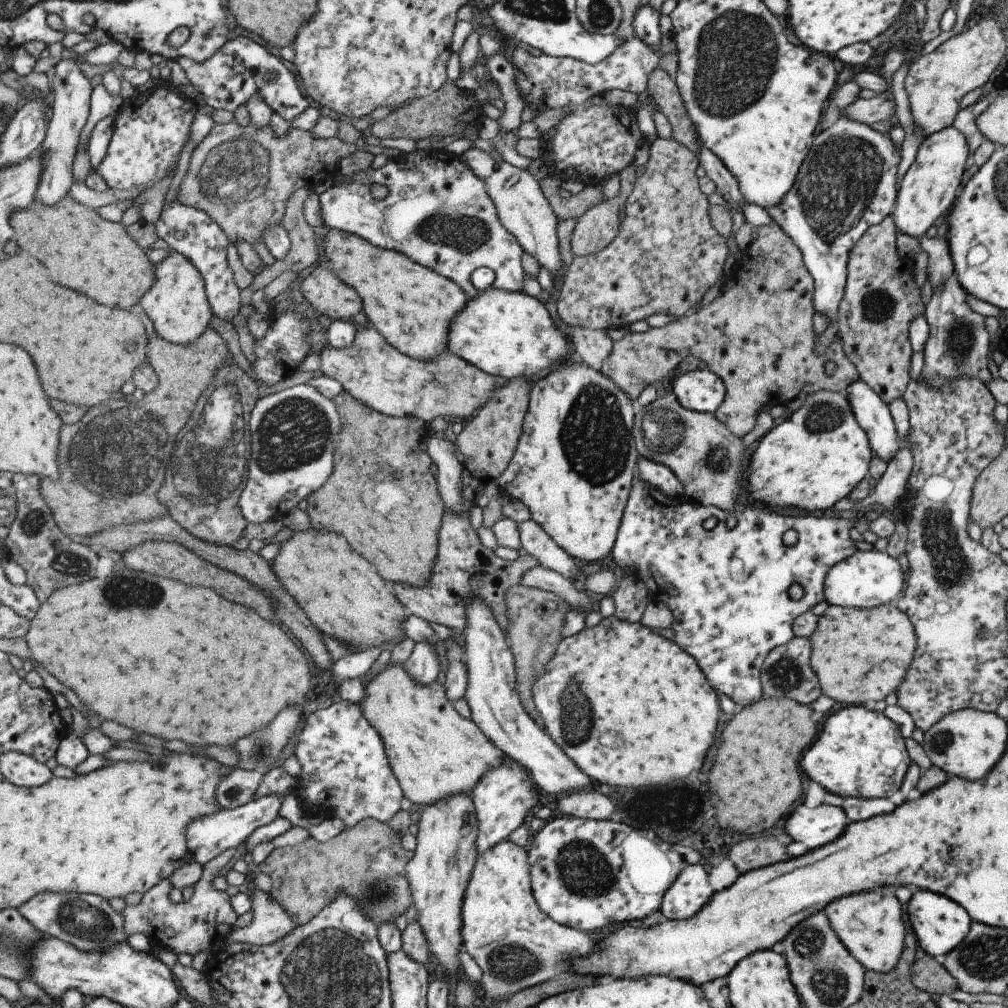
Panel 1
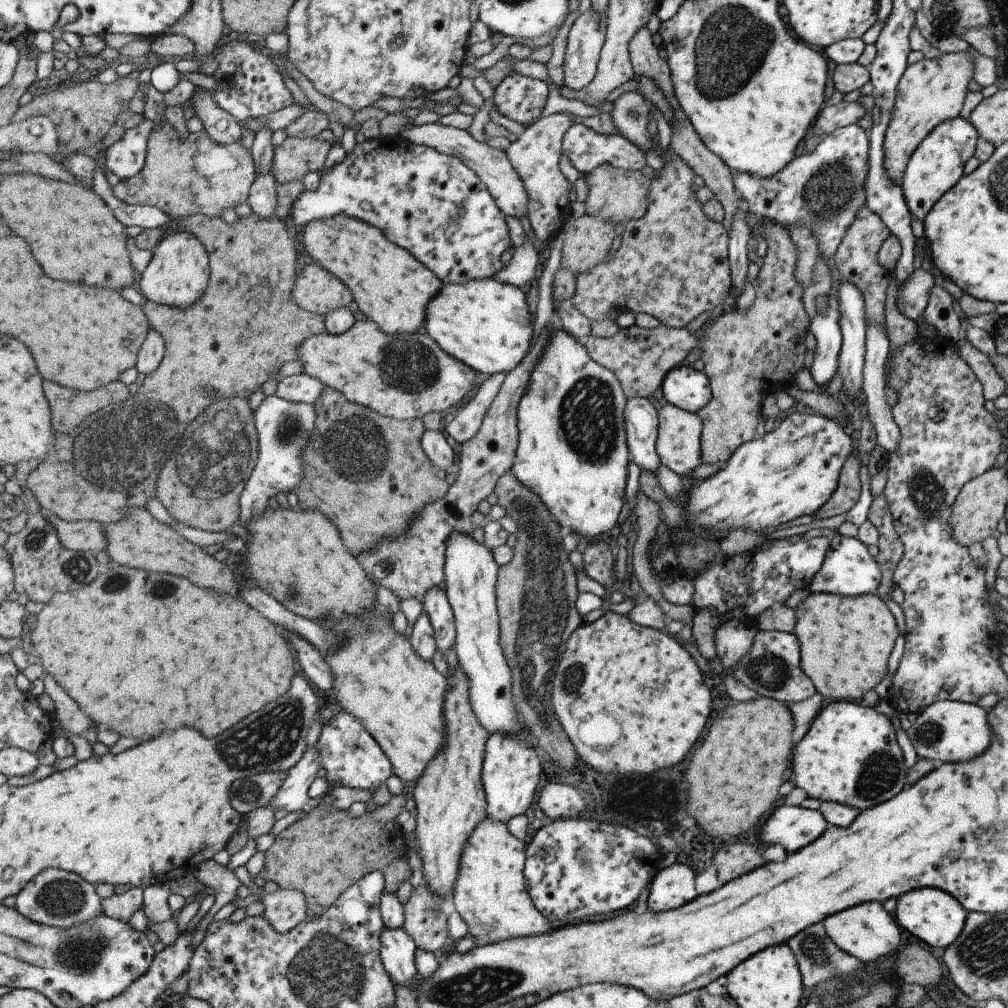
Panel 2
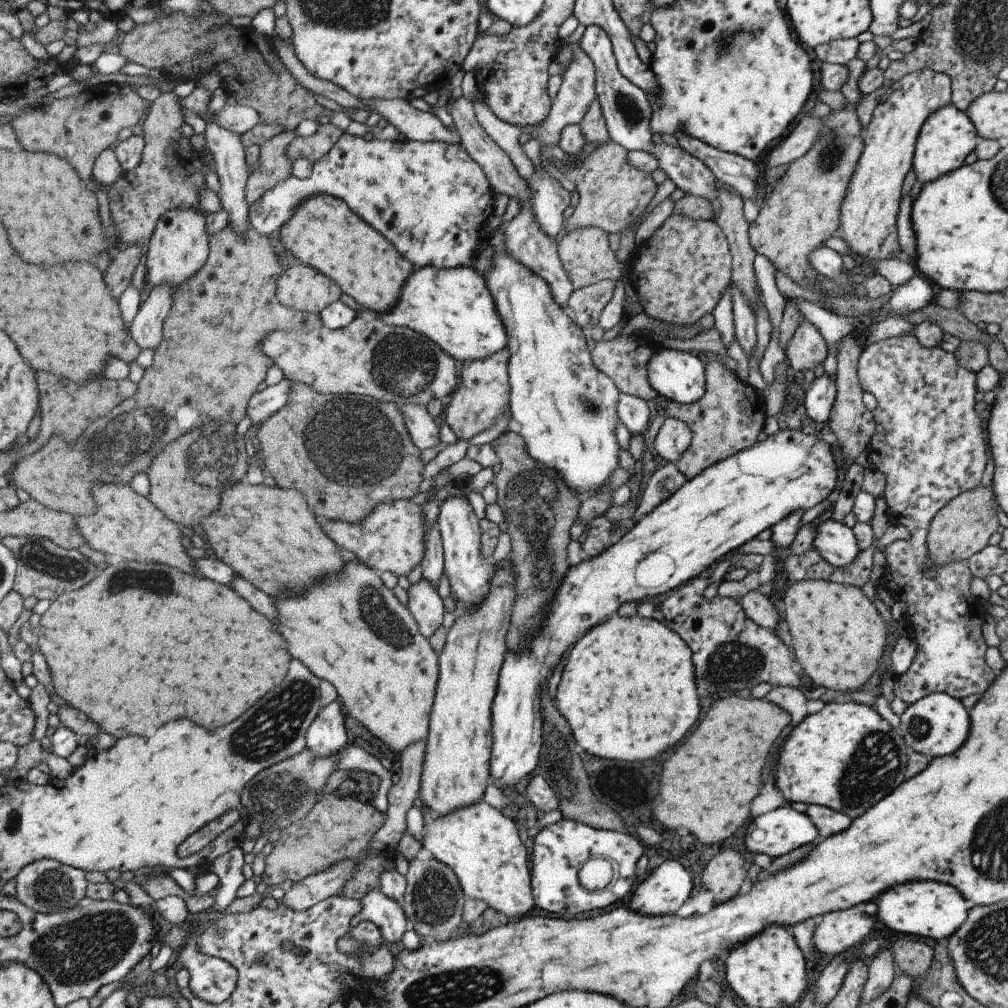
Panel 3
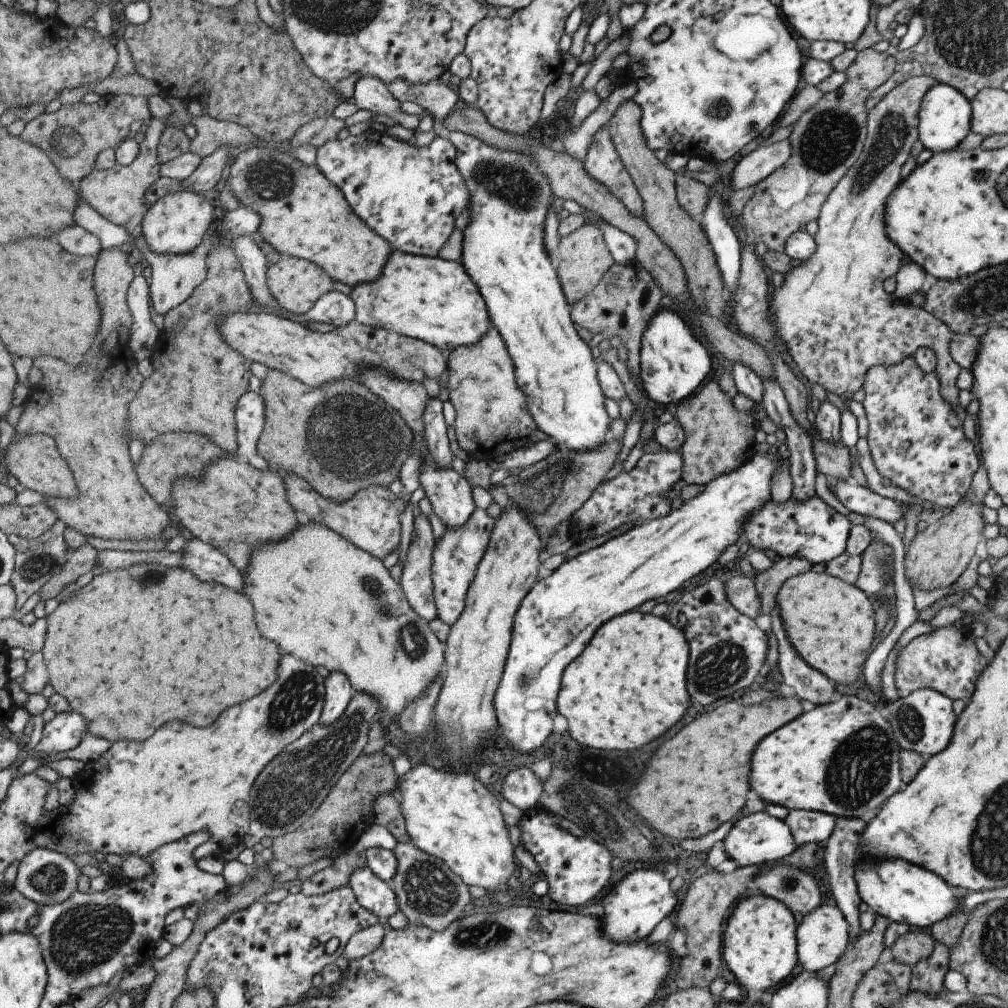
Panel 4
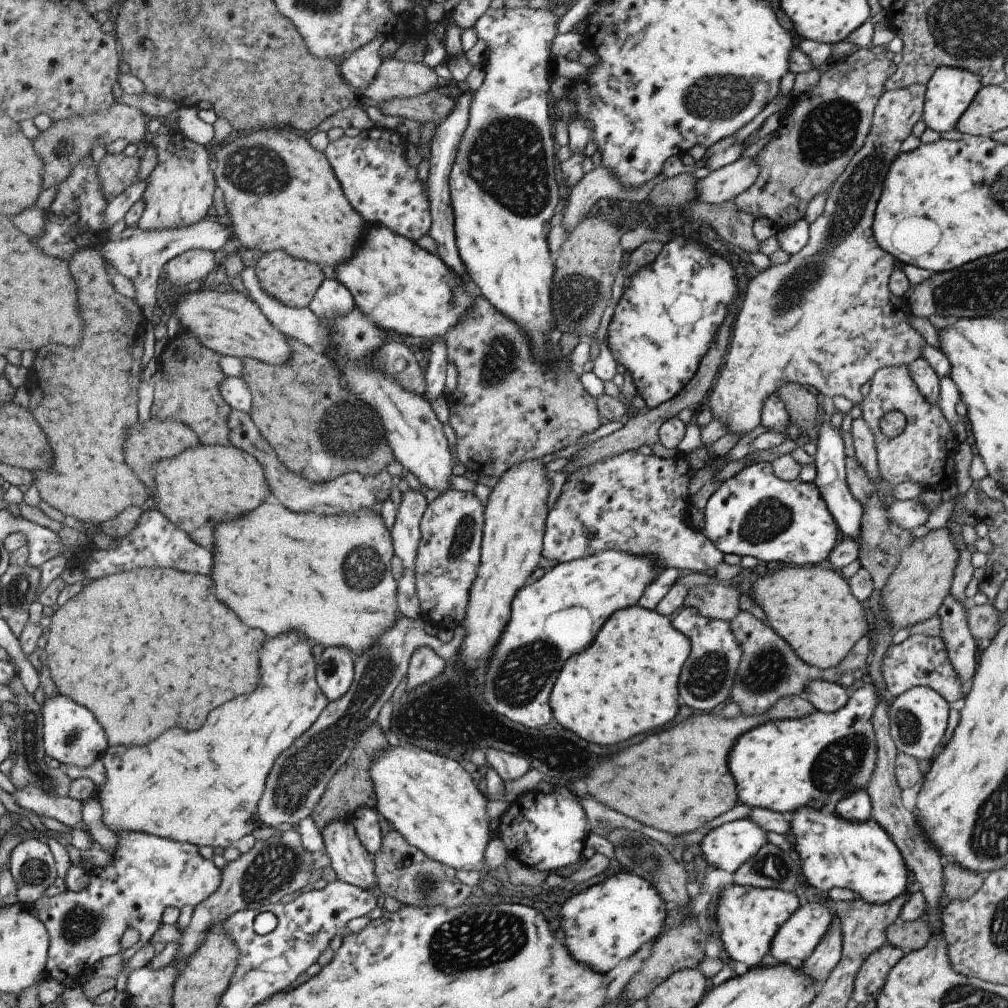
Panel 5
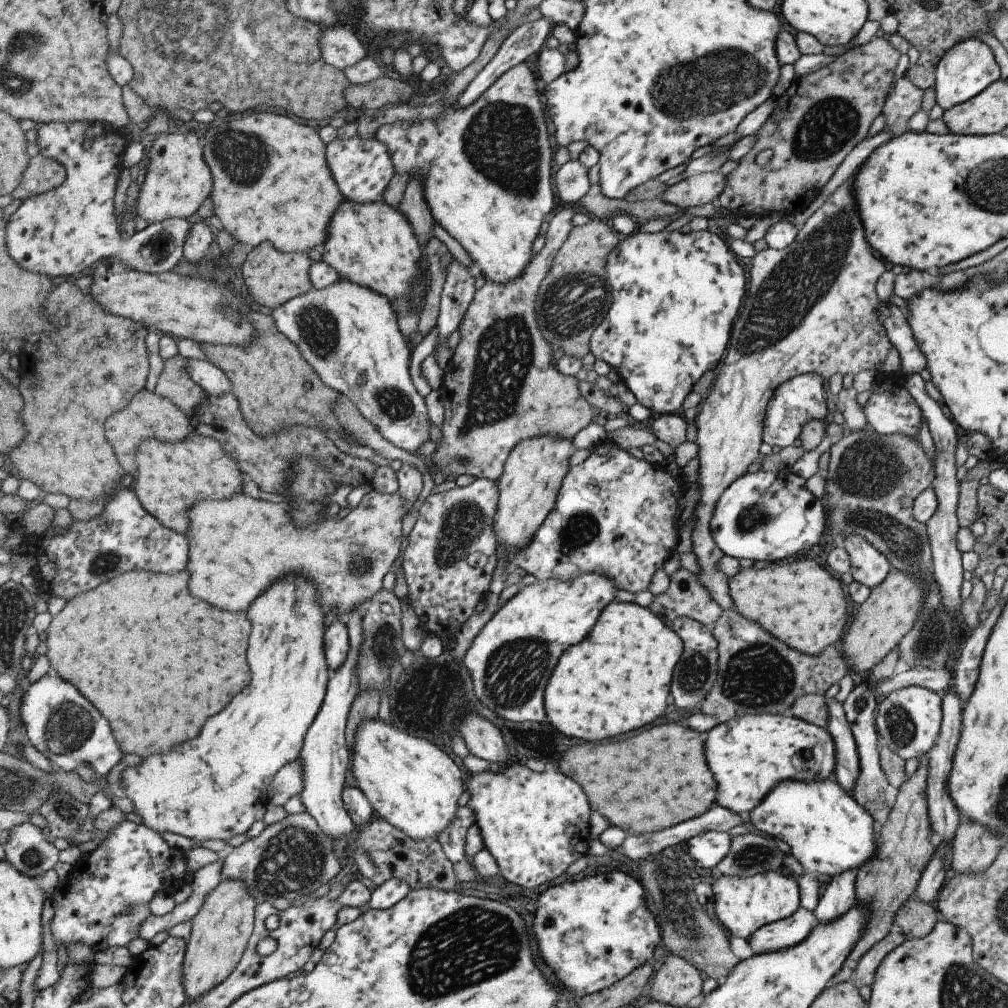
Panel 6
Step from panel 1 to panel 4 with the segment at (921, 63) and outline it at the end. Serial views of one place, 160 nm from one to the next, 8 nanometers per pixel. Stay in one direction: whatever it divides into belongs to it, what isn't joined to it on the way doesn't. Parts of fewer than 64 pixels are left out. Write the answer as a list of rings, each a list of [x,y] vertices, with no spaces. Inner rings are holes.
[[[915,76],[909,77],[906,82],[895,86],[888,94],[885,94],[884,98],[880,99],[875,106],[866,112],[866,138],[862,147],[862,152],[859,157],[853,162],[847,173],[836,183],[836,186],[832,189],[832,192],[827,196],[825,203],[821,206],[819,215],[816,217],[817,222],[817,232],[813,238],[813,243],[816,244],[815,251],[807,258],[803,260],[801,264],[791,267],[783,273],[783,284],[779,287],[775,287],[773,294],[771,294],[771,302],[768,302],[768,310],[766,311],[766,316],[768,317],[768,322],[770,323],[770,330],[777,335],[777,338],[785,346],[785,352],[787,356],[791,358],[795,368],[799,370],[801,376],[804,376],[808,382],[811,384],[819,384],[827,392],[833,392],[838,397],[845,398],[845,400],[851,400],[853,393],[861,388],[861,382],[863,382],[863,376],[876,365],[880,366],[890,366],[902,362],[906,357],[912,357],[913,354],[920,348],[924,347],[933,352],[936,359],[936,370],[939,372],[939,393],[942,400],[950,405],[950,408],[956,413],[956,418],[959,421],[963,421],[966,412],[961,408],[958,402],[958,389],[956,386],[956,377],[958,376],[959,366],[953,362],[948,354],[948,343],[952,339],[953,333],[949,331],[949,328],[940,322],[936,317],[928,314],[923,309],[911,307],[908,304],[897,300],[892,301],[890,299],[890,294],[883,290],[883,281],[888,277],[893,277],[901,266],[901,263],[905,260],[904,255],[901,250],[897,249],[887,238],[884,232],[884,209],[885,200],[889,197],[891,190],[895,189],[895,186],[901,180],[901,167],[907,158],[910,156],[910,150],[913,143],[918,139],[917,135],[917,114],[920,110],[920,103],[923,94],[937,82],[930,77],[925,76]]]

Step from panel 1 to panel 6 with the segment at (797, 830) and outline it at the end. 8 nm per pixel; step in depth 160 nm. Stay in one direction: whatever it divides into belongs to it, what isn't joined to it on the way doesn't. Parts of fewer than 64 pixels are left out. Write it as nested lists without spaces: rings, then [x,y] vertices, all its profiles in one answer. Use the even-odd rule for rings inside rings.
[[[709,831],[688,838],[685,858],[688,864],[696,863],[704,868],[716,866],[720,858],[727,854],[730,838],[726,832]]]

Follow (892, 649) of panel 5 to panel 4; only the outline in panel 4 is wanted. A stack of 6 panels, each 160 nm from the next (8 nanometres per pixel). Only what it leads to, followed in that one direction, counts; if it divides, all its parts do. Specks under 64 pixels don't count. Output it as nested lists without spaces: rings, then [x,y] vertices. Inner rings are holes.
[[[953,624],[941,625],[929,634],[913,638],[896,657],[893,682],[897,696],[905,698],[915,690],[932,689],[951,701],[968,702],[973,686],[987,664],[975,648],[975,639],[967,626],[955,627]]]

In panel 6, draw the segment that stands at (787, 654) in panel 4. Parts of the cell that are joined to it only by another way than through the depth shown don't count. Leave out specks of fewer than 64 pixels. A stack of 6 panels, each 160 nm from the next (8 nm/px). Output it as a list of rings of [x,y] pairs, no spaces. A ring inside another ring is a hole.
[[[833,698],[827,700],[828,725],[826,731],[831,735],[834,744],[834,769],[832,777],[849,794],[858,773],[857,753],[850,733],[842,703]]]

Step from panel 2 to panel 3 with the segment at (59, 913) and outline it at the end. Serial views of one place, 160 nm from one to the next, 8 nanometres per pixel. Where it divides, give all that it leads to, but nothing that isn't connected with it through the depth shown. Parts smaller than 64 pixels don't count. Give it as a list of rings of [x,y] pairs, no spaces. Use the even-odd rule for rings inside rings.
[[[42,858],[28,864],[16,876],[18,886],[18,897],[30,907],[40,913],[56,913],[73,908],[79,901],[82,901],[87,894],[87,881],[85,871],[60,863],[57,859]]]

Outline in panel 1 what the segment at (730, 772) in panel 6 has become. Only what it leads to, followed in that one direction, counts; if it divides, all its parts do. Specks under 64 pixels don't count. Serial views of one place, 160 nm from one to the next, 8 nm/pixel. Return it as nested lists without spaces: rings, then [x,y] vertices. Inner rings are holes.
[[[845,706],[831,712],[815,742],[801,756],[801,770],[831,794],[886,799],[899,790],[911,760],[897,726],[867,706]]]

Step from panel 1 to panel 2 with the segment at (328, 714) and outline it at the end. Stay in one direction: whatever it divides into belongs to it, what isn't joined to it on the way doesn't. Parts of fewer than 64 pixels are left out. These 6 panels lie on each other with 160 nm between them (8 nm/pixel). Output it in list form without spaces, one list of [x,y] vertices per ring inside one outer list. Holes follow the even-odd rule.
[[[350,711],[339,712],[322,727],[317,746],[322,754],[322,766],[327,770],[325,778],[341,780],[345,786],[367,790],[374,787],[375,791],[376,786],[395,773],[389,755]]]

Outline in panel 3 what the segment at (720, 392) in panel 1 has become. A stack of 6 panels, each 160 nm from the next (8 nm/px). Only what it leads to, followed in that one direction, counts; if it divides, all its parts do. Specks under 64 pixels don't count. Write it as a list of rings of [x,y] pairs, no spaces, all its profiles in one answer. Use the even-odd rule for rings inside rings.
[[[657,346],[657,350],[646,362],[646,373],[649,386],[657,396],[663,396],[663,398],[675,400],[681,404],[695,402],[704,392],[708,391],[708,368],[701,364],[695,352]]]

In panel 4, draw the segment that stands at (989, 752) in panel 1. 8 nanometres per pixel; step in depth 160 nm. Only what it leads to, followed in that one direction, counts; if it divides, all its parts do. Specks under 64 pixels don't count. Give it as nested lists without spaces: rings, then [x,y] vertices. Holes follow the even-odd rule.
[[[919,689],[905,698],[886,703],[889,710],[886,720],[891,724],[895,741],[901,749],[917,752],[926,759],[942,752],[949,744],[957,716],[953,713],[952,701],[948,697],[932,689]]]

